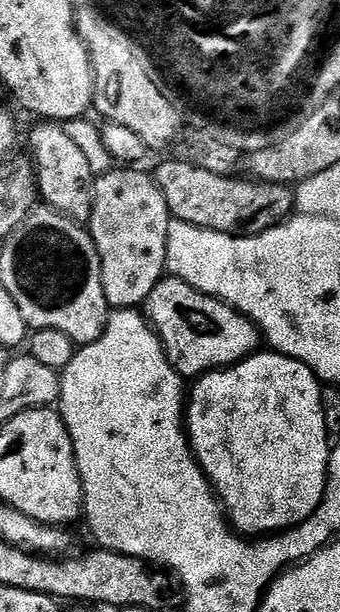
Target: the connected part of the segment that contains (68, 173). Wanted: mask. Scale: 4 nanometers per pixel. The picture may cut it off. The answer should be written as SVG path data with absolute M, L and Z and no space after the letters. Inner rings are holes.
M38 123L30 133L30 145L34 148L33 164L38 175L38 191L41 200L51 209L63 213L73 221L86 223L94 209L94 182L96 172L90 157L65 133L58 123Z

